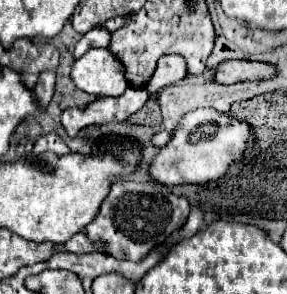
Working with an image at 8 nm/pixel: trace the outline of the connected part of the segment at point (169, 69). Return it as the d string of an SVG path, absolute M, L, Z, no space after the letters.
M164 55L158 59L156 83L148 83L148 91L154 93L164 85L174 85L188 75L188 65L180 55Z

